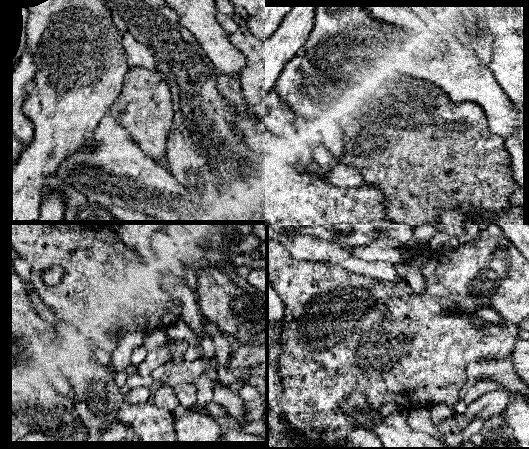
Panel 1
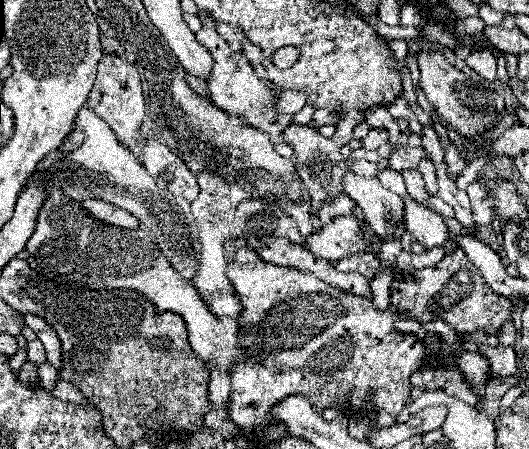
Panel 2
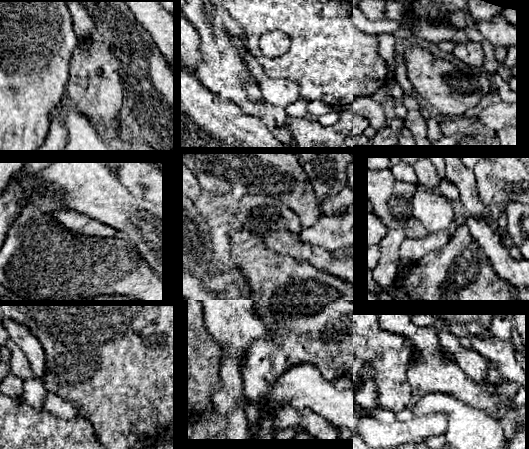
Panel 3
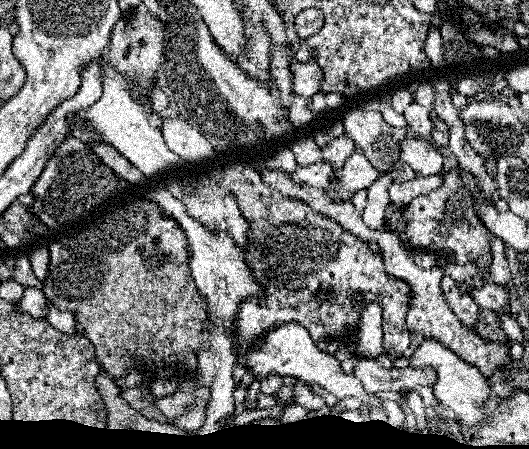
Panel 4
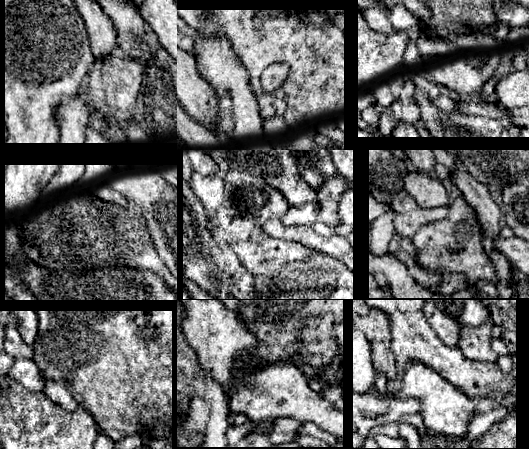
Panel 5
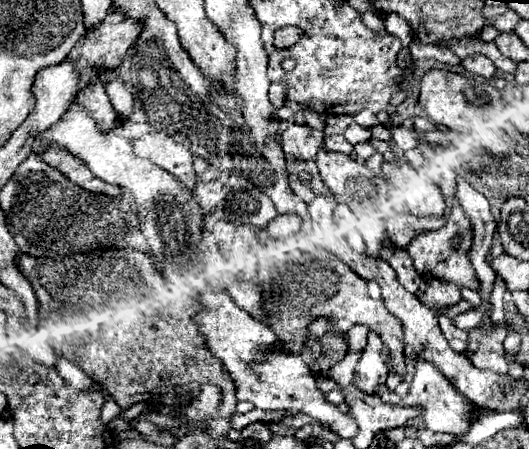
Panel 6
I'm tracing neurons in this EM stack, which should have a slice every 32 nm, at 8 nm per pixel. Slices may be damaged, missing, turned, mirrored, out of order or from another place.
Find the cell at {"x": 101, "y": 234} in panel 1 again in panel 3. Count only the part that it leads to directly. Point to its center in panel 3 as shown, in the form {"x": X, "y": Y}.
{"x": 339, "y": 61}

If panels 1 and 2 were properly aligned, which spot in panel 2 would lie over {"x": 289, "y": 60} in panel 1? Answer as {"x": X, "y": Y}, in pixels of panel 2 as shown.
{"x": 9, "y": 263}

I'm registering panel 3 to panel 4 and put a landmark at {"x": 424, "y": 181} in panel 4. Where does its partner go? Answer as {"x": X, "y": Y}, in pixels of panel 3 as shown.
{"x": 437, "y": 237}

